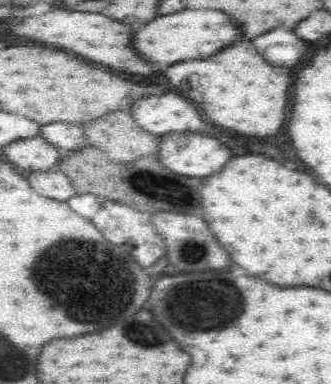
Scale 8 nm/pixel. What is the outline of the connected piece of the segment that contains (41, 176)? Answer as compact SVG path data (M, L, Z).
M56 166L45 171L30 172L26 178L32 188L40 188L40 194L44 198L54 198L54 200L66 200L75 194L69 178L60 172Z

